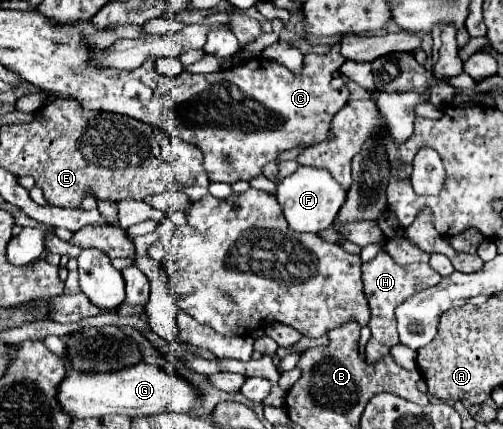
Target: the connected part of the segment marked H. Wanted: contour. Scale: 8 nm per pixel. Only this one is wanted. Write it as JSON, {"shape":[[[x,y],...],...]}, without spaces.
{"shape":[[[378,253],[372,261],[364,263],[362,265],[362,291],[364,291],[364,297],[368,301],[368,307],[370,307],[370,331],[372,331],[372,337],[366,345],[366,357],[370,363],[374,363],[376,359],[382,359],[384,355],[390,353],[390,347],[398,343],[398,331],[396,331],[396,317],[394,317],[394,309],[404,301],[408,299],[410,295],[422,291],[422,289],[428,289],[428,287],[434,287],[436,283],[440,283],[440,273],[434,271],[430,265],[426,263],[412,263],[412,265],[398,265],[388,253]]]}

